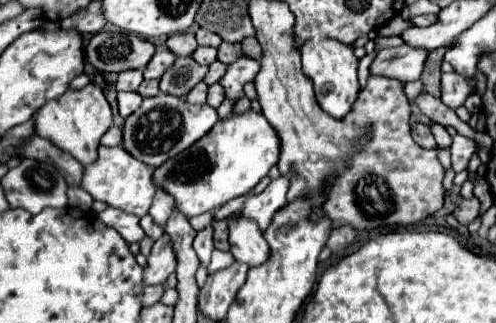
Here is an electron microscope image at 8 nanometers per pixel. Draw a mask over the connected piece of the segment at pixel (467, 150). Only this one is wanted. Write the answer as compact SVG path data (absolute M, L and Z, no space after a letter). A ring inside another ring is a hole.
M456 135L454 143L450 147L450 153L452 153L452 169L456 173L460 173L460 171L464 171L468 167L470 157L476 153L476 145L474 145L472 139Z

